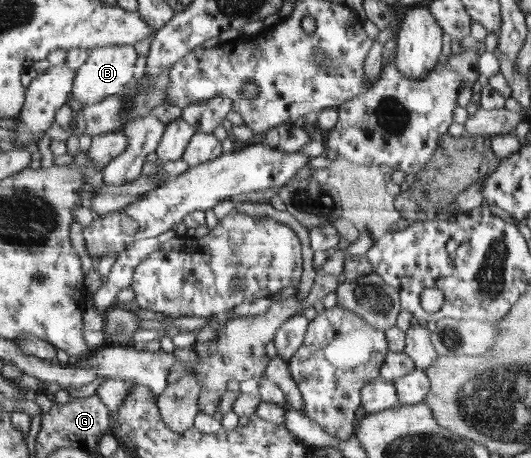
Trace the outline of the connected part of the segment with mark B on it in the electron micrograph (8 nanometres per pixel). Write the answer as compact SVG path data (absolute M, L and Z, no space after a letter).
M133 45L125 46L101 46L90 49L90 58L81 68L76 70L72 96L81 104L92 105L109 96L120 94L127 84L135 78L135 62L137 62L137 50Z

